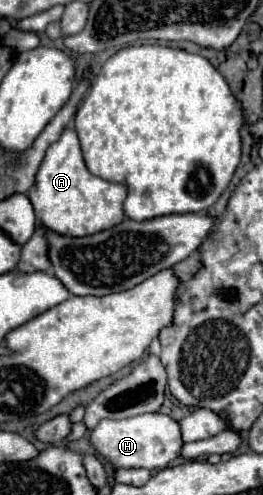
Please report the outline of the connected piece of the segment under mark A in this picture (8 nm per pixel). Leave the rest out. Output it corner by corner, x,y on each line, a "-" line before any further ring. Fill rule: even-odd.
65,129
61,139
49,145
37,171
35,185
27,191
27,195
35,207
37,219
49,231
57,231
57,235
85,237
115,227
125,219
123,201
127,197
127,187
123,183
109,183
87,171
77,133
73,129

